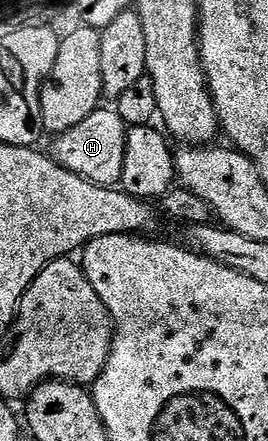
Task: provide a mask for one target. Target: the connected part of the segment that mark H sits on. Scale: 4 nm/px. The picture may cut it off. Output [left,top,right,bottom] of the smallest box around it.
[50,108,127,187]

